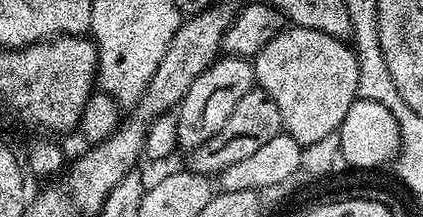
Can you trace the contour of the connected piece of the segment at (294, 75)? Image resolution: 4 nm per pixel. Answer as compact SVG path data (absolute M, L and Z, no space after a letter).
M283 27L281 32L258 51L253 57L254 79L257 87L264 89L268 98L280 106L282 127L292 138L296 138L299 146L312 142L320 142L320 138L335 135L342 127L344 118L358 96L358 57L351 45L345 40L337 40L328 34L320 34L320 30L311 28Z

